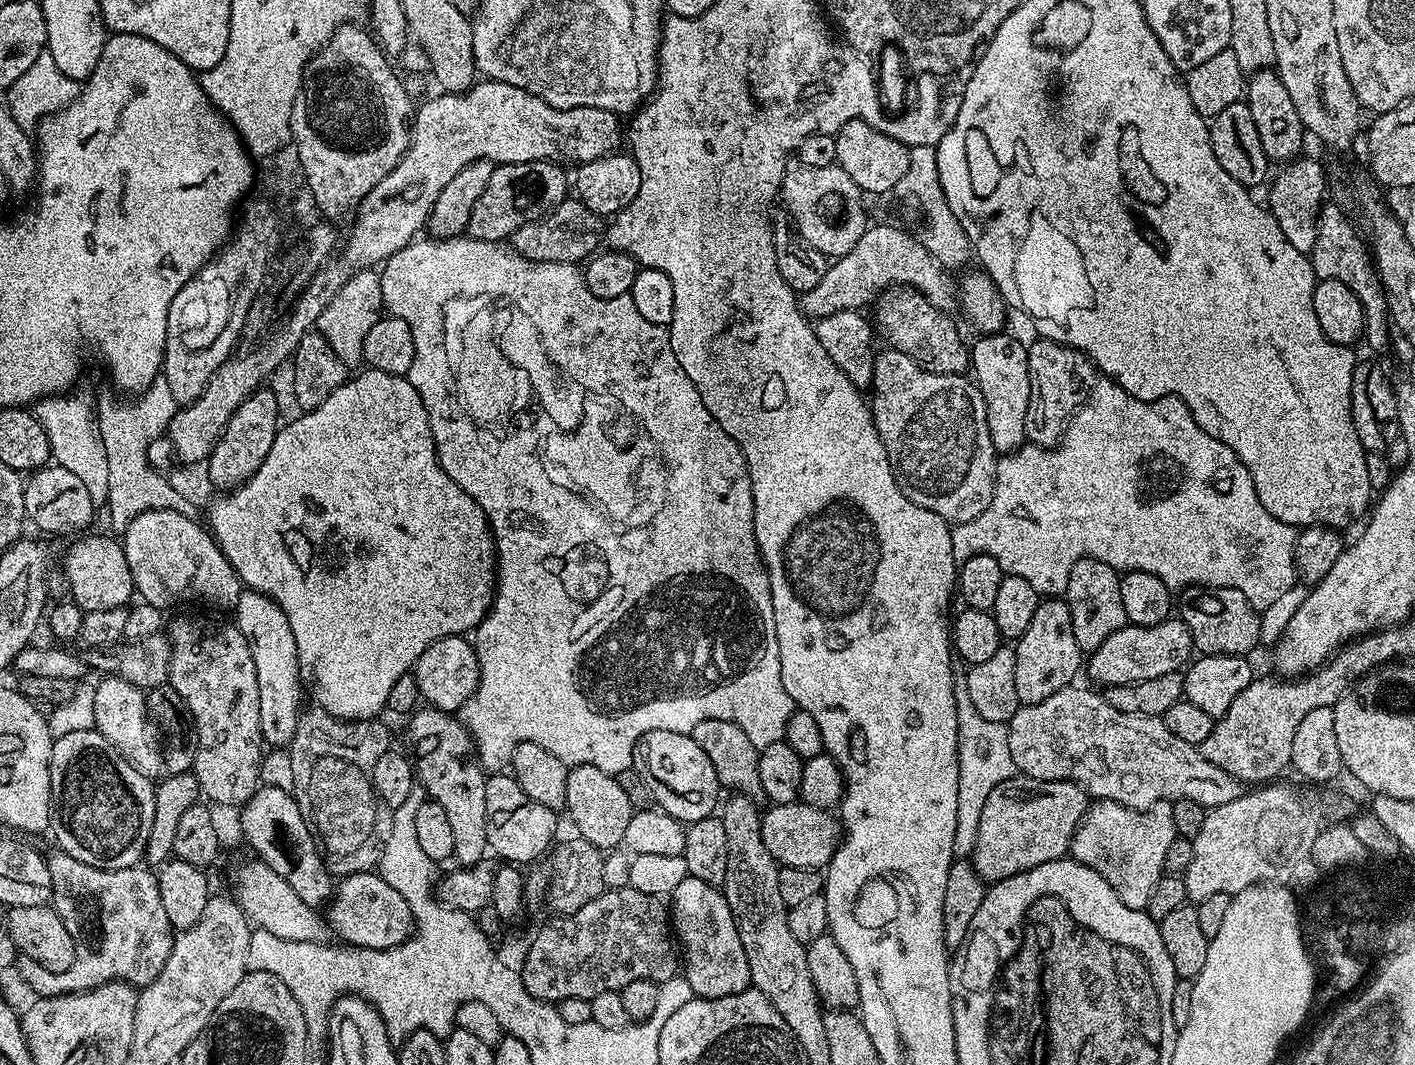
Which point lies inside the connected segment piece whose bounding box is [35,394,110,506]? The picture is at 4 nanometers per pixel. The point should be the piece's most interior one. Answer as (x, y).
(72, 427)

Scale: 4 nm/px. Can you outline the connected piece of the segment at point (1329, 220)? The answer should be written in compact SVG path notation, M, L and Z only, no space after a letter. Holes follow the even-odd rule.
M1325 202L1320 208L1318 238L1310 253L1312 270L1322 280L1337 280L1342 286L1350 286L1362 306L1364 315L1363 339L1376 352L1384 352L1388 348L1388 339L1394 336L1390 327L1388 314L1388 297L1384 294L1384 285L1380 283L1380 274L1376 269L1373 253L1356 233L1348 216L1332 202ZM1389 328L1389 329L1388 329Z

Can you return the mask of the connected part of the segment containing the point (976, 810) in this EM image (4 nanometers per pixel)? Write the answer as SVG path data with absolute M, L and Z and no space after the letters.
M957 679L954 698L958 710L958 826L954 826L954 857L971 857L972 847L978 838L978 821L982 819L982 806L990 798L994 786L1017 775L1014 758L1010 758L1008 725L982 718L970 702L967 679Z

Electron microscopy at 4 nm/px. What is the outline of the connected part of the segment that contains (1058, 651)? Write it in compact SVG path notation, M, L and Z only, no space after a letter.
M1063 598L1041 599L1038 610L1034 610L1034 619L1030 621L1030 626L1026 626L1026 634L1022 634L1020 639L1015 641L1016 661L1014 662L1014 683L1018 690L1018 698L1021 705L1037 704L1050 694L1058 690L1069 687L1076 676L1076 671L1082 668L1082 653L1078 642L1074 638L1074 622L1070 618L1068 601Z

